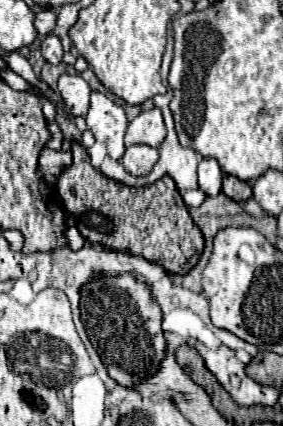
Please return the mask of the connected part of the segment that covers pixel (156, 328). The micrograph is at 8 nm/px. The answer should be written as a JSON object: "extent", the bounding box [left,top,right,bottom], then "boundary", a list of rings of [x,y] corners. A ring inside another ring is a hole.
{"extent":[79,273,165,387],"boundary":[[[129,273],[115,275],[115,277],[99,275],[97,279],[85,283],[85,287],[81,287],[79,309],[81,309],[81,321],[85,325],[89,341],[97,349],[111,379],[115,379],[123,387],[133,387],[139,379],[157,371],[157,365],[163,359],[163,351],[165,351],[165,337],[161,331],[161,307],[153,299],[147,283],[141,283],[139,279],[135,279]]]}

